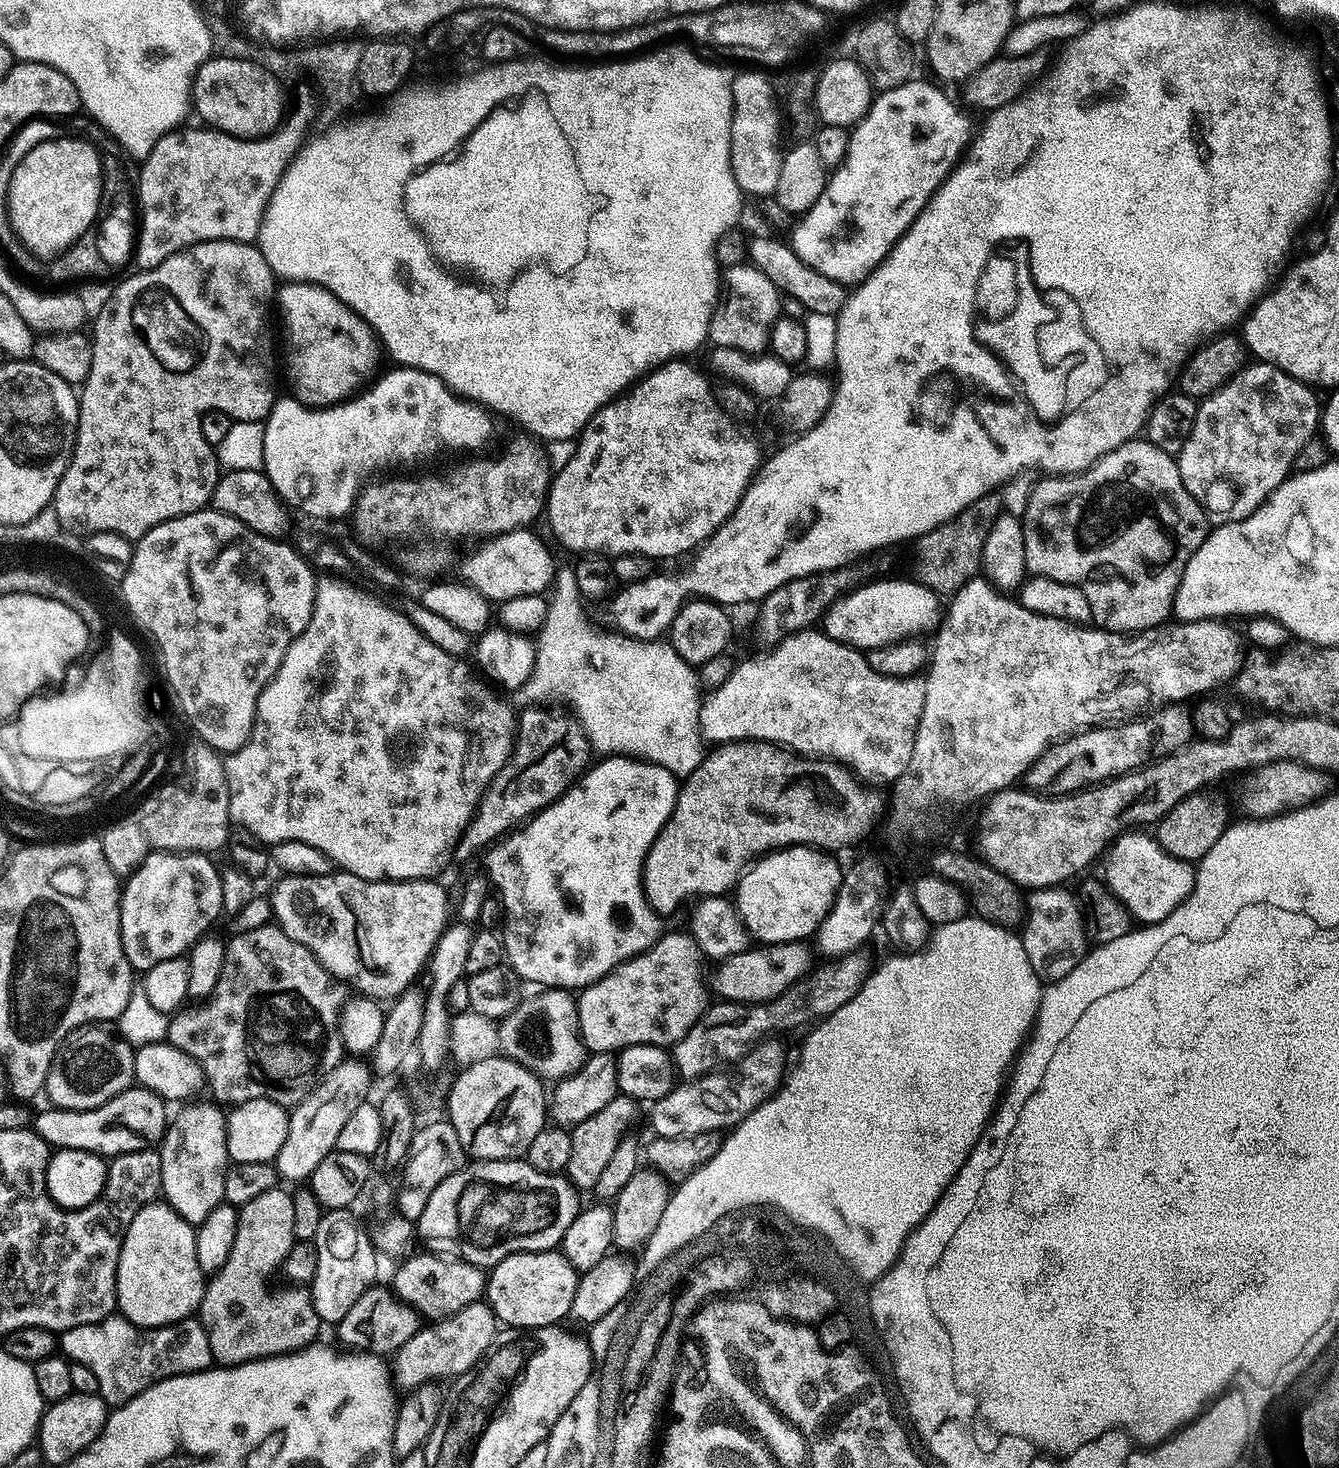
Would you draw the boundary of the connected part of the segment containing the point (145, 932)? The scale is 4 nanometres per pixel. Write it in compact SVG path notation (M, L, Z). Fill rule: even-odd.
M149 851L140 866L123 881L120 893L120 933L122 950L137 973L148 972L152 966L166 959L183 957L199 942L201 936L219 916L222 916L222 872L212 865L213 857L198 852Z

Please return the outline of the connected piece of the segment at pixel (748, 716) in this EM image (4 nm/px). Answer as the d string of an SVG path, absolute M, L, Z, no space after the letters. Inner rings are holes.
M823 630L793 632L765 652L768 652L765 656L754 656L750 660L742 661L717 686L716 692L710 693L709 696L707 693L703 697L700 706L700 730L704 734L705 741L722 745L731 744L734 740L767 740L770 744L779 744L791 751L807 756L835 760L842 766L849 766L861 777L870 776L874 780L888 780L887 782L897 780L906 770L906 766L910 766L910 754L914 754L914 738L918 734L918 722L922 718L922 706L926 702L927 679L921 678L919 675L890 678L886 674L878 674L878 670L870 670L870 662L861 649L853 648L851 644L845 644L843 640L830 638Z

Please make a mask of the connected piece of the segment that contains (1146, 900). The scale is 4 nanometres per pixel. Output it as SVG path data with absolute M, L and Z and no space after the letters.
M1128 830L1116 837L1104 872L1106 885L1128 908L1130 915L1141 925L1162 922L1194 890L1194 886L1180 890L1182 876L1186 880L1196 878L1196 869L1191 863L1172 857L1159 842L1144 830Z

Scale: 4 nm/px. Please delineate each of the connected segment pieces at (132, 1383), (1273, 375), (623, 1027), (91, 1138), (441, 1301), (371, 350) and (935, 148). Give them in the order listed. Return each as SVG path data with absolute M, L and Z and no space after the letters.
M113 1314L93 1324L67 1328L59 1333L58 1348L71 1363L90 1366L90 1370L94 1370L94 1378L98 1378L98 1394L109 1406L130 1402L130 1398L142 1394L142 1390L154 1386L160 1380L191 1372L205 1372L214 1364L210 1342L206 1342L206 1330L196 1318L180 1320L177 1324L167 1324L161 1328L140 1328L125 1316Z
M1252 362L1245 366L1233 380L1223 384L1213 396L1199 401L1196 417L1194 418L1194 430L1190 430L1190 438L1186 442L1186 446L1182 446L1182 450L1178 454L1178 463L1186 490L1190 490L1192 497L1204 507L1205 512L1213 521L1227 522L1246 518L1255 508L1262 506L1265 498L1281 482L1288 479L1298 458L1298 450L1302 450L1302 446L1317 435L1318 425L1322 420L1322 404L1321 401L1316 401L1315 394L1317 395L1309 385L1303 384L1301 380L1295 380L1290 374L1286 374L1280 368L1277 368L1276 365L1267 362Z
M661 935L654 946L650 946L642 954L631 956L626 962L622 962L614 970L610 970L610 974L606 974L598 982L594 982L591 986L583 989L579 993L576 1009L578 1010L578 1018L580 1019L580 1037L584 1039L584 1047L589 1053L593 1052L611 1052L619 1053L621 1048L628 1048L632 1044L659 1044L668 1046L668 940Z
M133 1086L110 1098L97 1108L82 1110L66 1110L65 1108L45 1107L45 1112L35 1113L34 1130L48 1143L49 1149L69 1148L70 1150L86 1150L105 1158L130 1154L134 1150L155 1149L160 1141L164 1139L164 1130L170 1123L170 1112L167 1112L166 1101L158 1094L139 1086Z
M439 1254L423 1255L409 1255L403 1261L405 1264L393 1274L392 1281L390 1281L396 1295L404 1303L416 1309L421 1317L432 1322L442 1320L445 1316L460 1310L462 1306L477 1303L485 1295L485 1269L478 1267L476 1264L467 1264L465 1260L449 1258Z
M284 282L278 288L278 316L284 319L284 360L288 363L288 380L292 383L291 395L305 404L307 408L329 408L332 404L339 404L341 400L347 400L355 397L377 375L376 367L380 364L382 357L382 345L376 338L370 325L364 321L358 313L350 306L346 306L330 290L326 290L321 284L297 284L295 282Z
M913 78L907 80L902 86L894 86L893 88L885 88L873 99L872 105L868 108L860 123L851 129L848 138L848 149L844 155L843 165L837 167L835 171L829 175L828 184L822 190L822 198L818 198L818 202L814 202L814 206L810 206L808 212L803 213L797 219L795 228L790 233L790 243L792 249L798 254L798 258L802 258L802 262L806 262L806 266L814 266L814 270L818 270L818 274L826 274L826 278L837 280L839 284L845 286L855 286L861 280L865 280L880 263L888 257L888 251L900 241L906 234L906 230L918 218L918 214L928 205L928 200L939 190L940 183L952 173L953 168L960 163L967 147L972 142L974 135L974 124L968 121L969 113L965 111L959 103L957 105L942 89L939 83L931 84L928 80L920 80L921 78Z

